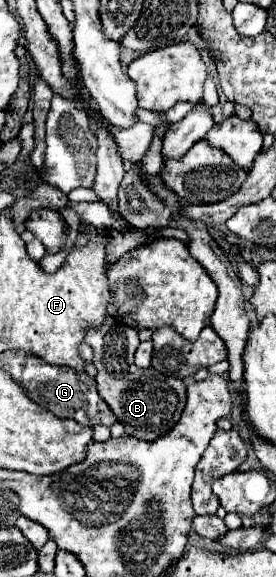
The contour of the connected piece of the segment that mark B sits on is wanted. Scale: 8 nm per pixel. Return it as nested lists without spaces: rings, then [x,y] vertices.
[[[107,316],[105,324],[97,330],[91,330],[85,336],[85,342],[93,348],[95,358],[93,364],[97,366],[97,390],[99,396],[109,404],[117,420],[125,426],[129,436],[139,440],[153,442],[155,438],[165,436],[181,418],[185,408],[185,384],[175,376],[163,376],[153,368],[139,370],[133,362],[133,354],[139,346],[137,330],[115,322],[115,318]]]

